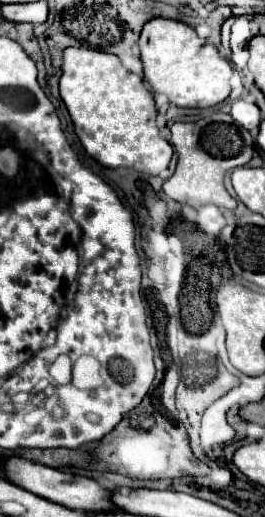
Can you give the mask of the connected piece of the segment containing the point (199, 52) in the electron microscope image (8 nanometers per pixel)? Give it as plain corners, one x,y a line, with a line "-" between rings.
152,18
142,28
140,50
144,78
150,82
154,92
166,94
172,104
180,108
208,108
230,96
234,66
220,58
218,50
202,40
188,24
168,18

